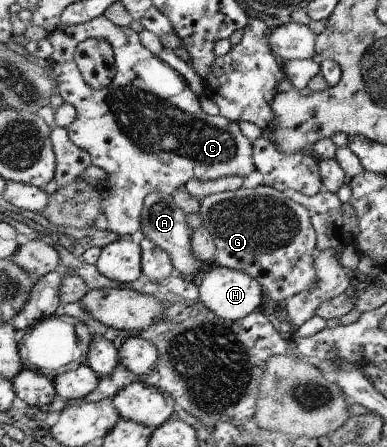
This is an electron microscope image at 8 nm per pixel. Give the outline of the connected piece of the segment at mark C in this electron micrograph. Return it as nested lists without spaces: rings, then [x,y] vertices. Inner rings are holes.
[[[106,16],[94,17],[84,24],[58,26],[50,32],[48,40],[53,44],[54,52],[49,60],[57,74],[57,87],[66,103],[74,105],[77,115],[67,126],[70,140],[90,153],[92,165],[107,172],[106,180],[101,183],[108,189],[108,198],[103,203],[102,213],[112,232],[128,236],[141,228],[141,208],[144,199],[150,193],[172,195],[189,180],[213,181],[220,177],[246,178],[255,174],[252,158],[252,143],[242,134],[239,124],[222,115],[207,115],[200,107],[199,97],[192,92],[182,74],[176,72],[166,61],[150,52],[133,29],[121,27],[108,20]],[[86,39],[102,39],[110,43],[115,56],[116,74],[106,87],[96,90],[90,88],[81,77],[76,66],[74,53],[77,43]]]

